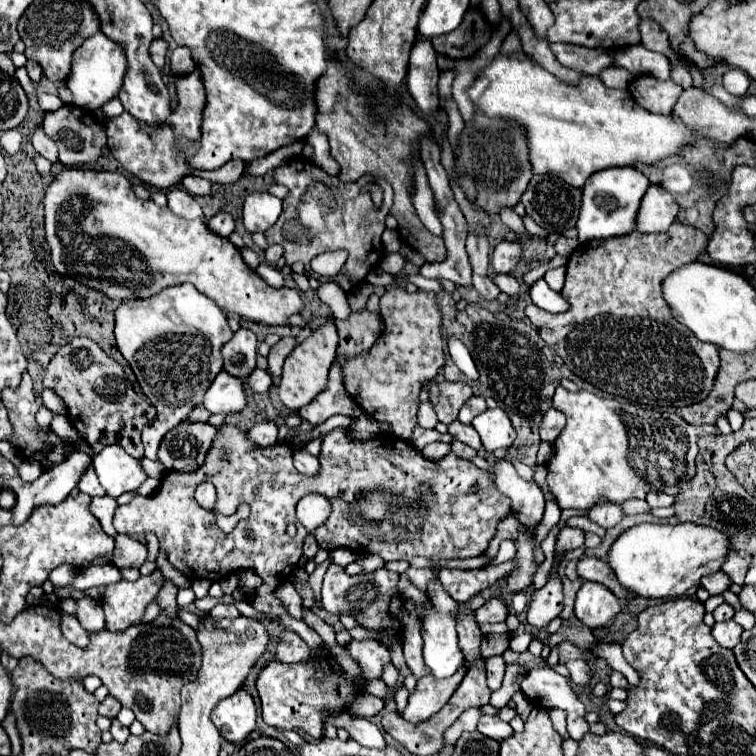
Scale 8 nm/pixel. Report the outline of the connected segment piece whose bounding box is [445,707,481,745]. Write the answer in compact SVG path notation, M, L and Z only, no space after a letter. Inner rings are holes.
M467 709L447 731L445 731L445 745L455 745L457 737L463 733L463 731L475 731L477 729L477 721L481 717L481 711L479 709Z

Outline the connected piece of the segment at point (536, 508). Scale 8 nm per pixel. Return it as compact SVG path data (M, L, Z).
M497 459L493 471L497 475L495 485L503 495L511 499L511 511L515 513L515 517L527 527L537 527L545 505L539 485L535 481L525 481L523 477L519 477L515 467L505 459Z

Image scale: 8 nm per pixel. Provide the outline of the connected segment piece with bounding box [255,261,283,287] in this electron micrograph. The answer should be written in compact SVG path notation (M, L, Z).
M265 261L255 269L259 273L259 277L263 277L271 287L283 287L283 275L277 267L273 265L267 265Z

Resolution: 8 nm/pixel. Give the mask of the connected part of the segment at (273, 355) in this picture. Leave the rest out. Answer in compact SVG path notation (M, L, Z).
M283 337L277 345L273 345L273 347L271 347L271 351L269 351L269 355L267 355L271 377L281 377L283 361L287 359L287 355L289 355L295 347L297 347L295 337Z

